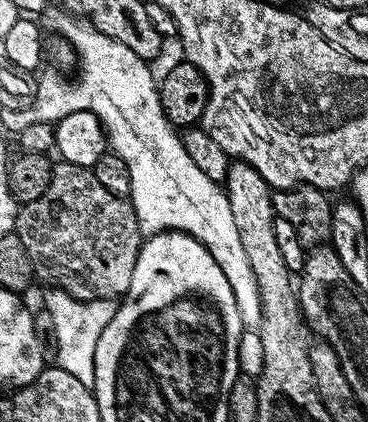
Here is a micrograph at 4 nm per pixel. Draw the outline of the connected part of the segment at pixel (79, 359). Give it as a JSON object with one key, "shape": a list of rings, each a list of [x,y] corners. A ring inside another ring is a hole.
{"shape":[[[56,287],[48,292],[43,307],[51,311],[51,319],[55,319],[53,341],[57,345],[56,364],[63,371],[75,375],[79,383],[92,386],[95,379],[95,347],[99,343],[99,335],[103,335],[103,327],[111,323],[117,305],[113,301],[80,301]]]}

